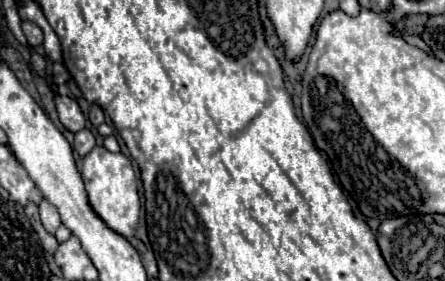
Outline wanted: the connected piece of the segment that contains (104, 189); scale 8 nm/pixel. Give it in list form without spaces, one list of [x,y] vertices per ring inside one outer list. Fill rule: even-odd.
[[[96,146],[82,164],[82,180],[88,190],[88,198],[96,214],[118,234],[130,238],[136,234],[138,228],[138,214],[140,214],[140,196],[136,188],[136,174],[132,162],[122,154],[108,152],[104,146]]]

